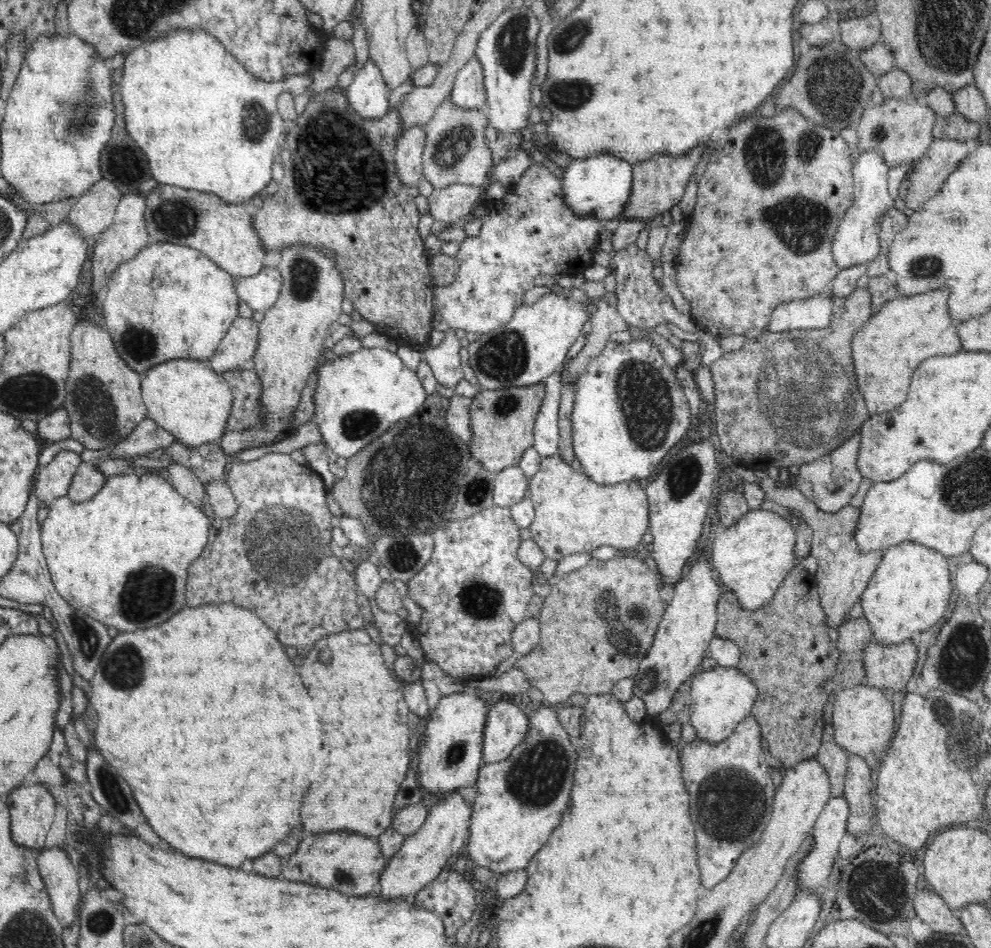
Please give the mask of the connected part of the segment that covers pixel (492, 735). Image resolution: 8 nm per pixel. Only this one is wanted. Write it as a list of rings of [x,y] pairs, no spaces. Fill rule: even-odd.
[[[490,700],[483,728],[483,761],[498,763],[511,756],[512,749],[523,742],[529,720],[517,705],[509,700]]]

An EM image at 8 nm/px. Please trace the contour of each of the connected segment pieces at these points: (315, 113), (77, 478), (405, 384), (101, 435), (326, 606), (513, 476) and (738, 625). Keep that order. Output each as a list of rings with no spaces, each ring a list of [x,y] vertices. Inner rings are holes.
[[[335,85],[312,97],[294,123],[296,125],[283,137],[283,144],[290,150],[288,165],[292,174],[288,172],[283,176],[276,193],[265,194],[262,207],[251,218],[259,242],[266,252],[281,251],[292,244],[331,250],[344,283],[343,298],[352,301],[357,318],[371,323],[373,329],[390,338],[393,346],[411,345],[412,349],[420,350],[428,343],[433,330],[435,287],[429,270],[431,253],[417,231],[417,224],[420,224],[420,212],[416,208],[417,187],[402,184],[396,174],[395,146],[404,133],[397,107],[379,120],[364,121],[349,105],[345,88]],[[288,176],[294,176],[294,181],[288,181]]]
[[[94,463],[78,465],[78,470],[74,474],[71,486],[67,496],[76,500],[77,503],[83,503],[84,500],[92,499],[104,487],[107,477],[96,468]]]
[[[361,347],[347,356],[329,355],[319,359],[314,371],[318,376],[318,384],[313,392],[313,422],[316,422],[316,429],[322,434],[325,446],[330,447],[338,457],[343,456],[347,460],[383,435],[395,422],[416,414],[427,397],[416,372],[402,363],[393,348]]]
[[[80,317],[70,340],[71,359],[65,382],[67,395],[62,407],[71,419],[71,438],[88,450],[114,446],[148,416],[141,395],[139,373],[120,358],[105,327],[96,326],[91,320]]]
[[[278,452],[266,453],[258,460],[250,460],[250,462],[232,462],[227,474],[226,483],[237,500],[237,511],[234,516],[223,519],[223,527],[220,528],[219,535],[212,540],[212,544],[207,544],[201,555],[189,565],[185,592],[186,605],[197,607],[202,604],[231,604],[251,610],[264,621],[264,624],[268,625],[268,628],[272,629],[272,632],[275,632],[277,639],[284,647],[294,646],[298,656],[300,654],[306,656],[318,639],[334,636],[339,632],[348,632],[350,629],[363,628],[364,616],[360,612],[360,604],[356,603],[358,589],[356,579],[352,576],[352,572],[344,569],[344,564],[340,563],[340,559],[332,553],[332,513],[335,509],[331,509],[326,504],[325,495],[329,490],[320,479],[320,475],[310,466],[294,462],[290,454]]]
[[[518,466],[504,468],[502,472],[495,473],[495,476],[494,503],[498,507],[508,509],[528,497],[529,478]]]
[[[794,564],[769,604],[756,611],[740,607],[735,596],[728,590],[720,595],[717,603],[718,621],[715,624],[714,636],[731,640],[741,650],[736,668],[756,683],[759,689],[751,714],[756,717],[762,736],[768,742],[768,751],[786,769],[813,758],[820,748],[824,730],[823,707],[824,704],[828,704],[827,689],[821,684],[826,683],[833,675],[840,660],[839,649],[828,637],[824,614],[786,614],[786,608],[822,608],[816,592],[814,575],[808,573],[800,564]]]

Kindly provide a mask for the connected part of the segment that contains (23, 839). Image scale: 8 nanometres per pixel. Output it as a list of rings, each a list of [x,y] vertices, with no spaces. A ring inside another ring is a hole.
[[[44,784],[18,786],[6,798],[10,808],[10,824],[14,844],[40,850],[46,842],[56,806],[54,797]]]

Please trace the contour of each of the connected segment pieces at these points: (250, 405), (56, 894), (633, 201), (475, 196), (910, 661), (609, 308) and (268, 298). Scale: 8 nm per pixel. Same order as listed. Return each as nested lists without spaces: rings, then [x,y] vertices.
[[[250,368],[226,371],[220,374],[233,392],[233,405],[227,420],[228,431],[243,431],[250,427],[261,427],[261,384],[258,375]]]
[[[59,845],[44,848],[38,856],[38,870],[50,897],[55,917],[63,927],[70,926],[80,901],[78,870],[72,866],[70,857]]]
[[[702,148],[692,149],[684,155],[657,155],[648,160],[638,162],[632,165],[632,184],[628,202],[623,206],[622,219],[642,220],[647,218],[659,219],[663,212],[669,210],[680,202],[686,184],[694,167],[700,161]]]
[[[451,184],[434,189],[428,199],[428,208],[433,220],[454,222],[472,212],[474,202],[478,202],[484,191],[482,187],[466,184]]]
[[[910,640],[888,646],[870,642],[864,648],[862,660],[868,686],[902,691],[912,676],[912,670],[918,667],[917,646]]]
[[[614,291],[606,292],[600,301],[595,302],[596,313],[592,312],[589,316],[592,331],[582,350],[569,362],[567,382],[577,382],[588,363],[602,352],[612,332],[630,329],[629,324],[617,312],[616,301]]]
[[[264,267],[257,275],[236,278],[235,291],[240,301],[258,312],[268,310],[280,296],[283,278],[277,268]]]

